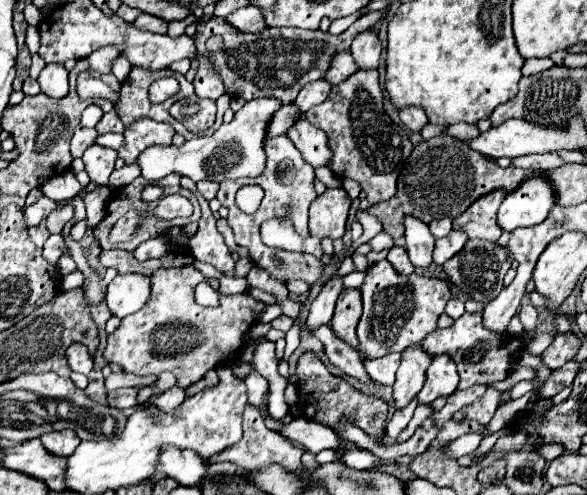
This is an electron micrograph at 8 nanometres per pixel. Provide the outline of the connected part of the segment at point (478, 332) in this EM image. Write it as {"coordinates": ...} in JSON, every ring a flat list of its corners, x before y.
{"coordinates":[[466,312,450,328,446,328,446,330,438,328,436,332,428,334,422,348,432,358,440,356,440,354,448,354,458,364,462,388,470,388,474,384,490,384,490,382,504,380,508,374,508,368,518,358,518,350,522,348,522,342,516,338,510,338,500,346,500,340,490,330,486,330,482,326,482,314,468,314]]}

